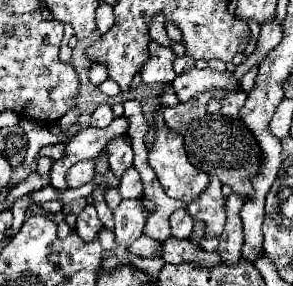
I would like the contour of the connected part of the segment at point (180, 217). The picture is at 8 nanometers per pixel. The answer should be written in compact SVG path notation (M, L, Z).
M186 209L174 211L170 215L170 225L172 225L172 235L178 237L178 239L184 239L184 237L192 235L192 217L188 215Z

